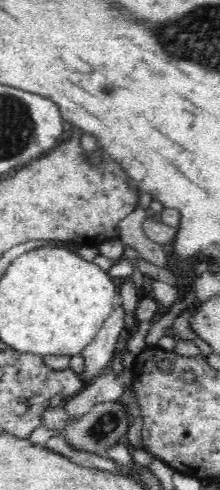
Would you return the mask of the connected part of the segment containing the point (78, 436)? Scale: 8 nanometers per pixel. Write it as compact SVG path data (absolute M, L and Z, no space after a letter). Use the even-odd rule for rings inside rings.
M119 400L97 404L92 410L89 410L89 413L83 416L81 421L71 421L65 408L59 405L56 408L49 406L44 411L41 422L45 427L60 432L60 434L67 439L67 442L77 450L85 450L99 456L107 456L107 450L109 450L113 444L119 444L121 436L127 433L131 425L127 408L125 408L123 402Z

